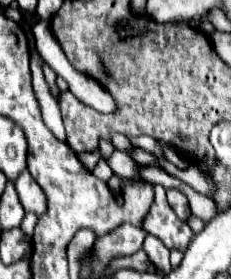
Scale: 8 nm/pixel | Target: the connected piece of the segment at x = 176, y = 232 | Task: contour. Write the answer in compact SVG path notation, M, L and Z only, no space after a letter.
M160 184L154 186L154 204L144 220L144 230L158 236L168 248L186 250L190 240L194 238L192 228L178 220L174 210L166 202L166 190Z

